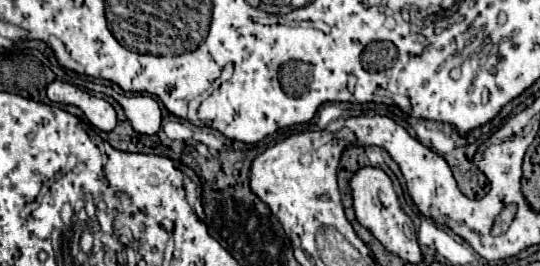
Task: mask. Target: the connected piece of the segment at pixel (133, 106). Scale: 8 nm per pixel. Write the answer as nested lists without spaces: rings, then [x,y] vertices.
[[[109,86],[109,95],[122,105],[136,133],[156,135],[160,131],[160,107],[150,95],[124,95]]]

